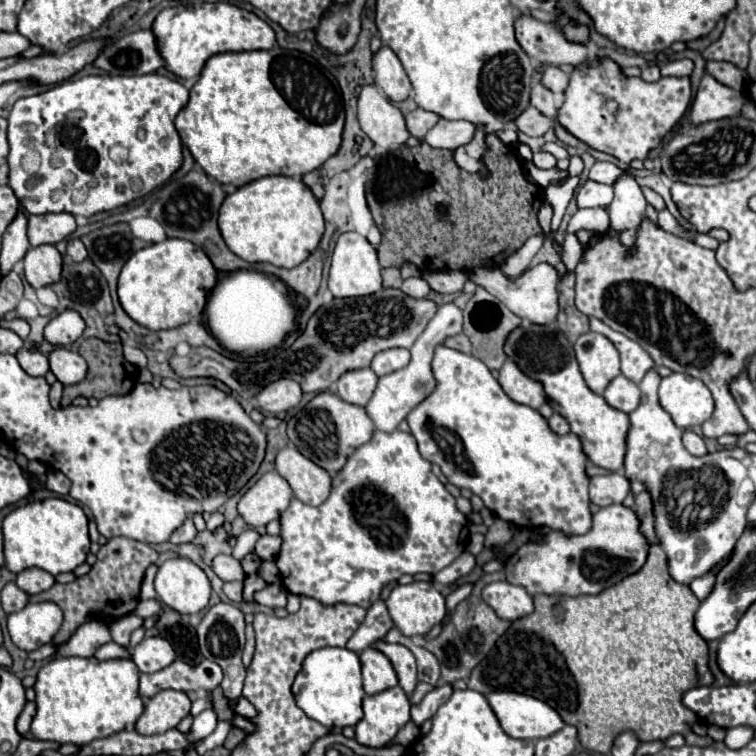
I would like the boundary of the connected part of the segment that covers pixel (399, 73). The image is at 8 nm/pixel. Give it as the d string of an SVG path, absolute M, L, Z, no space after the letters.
M381 46L373 54L373 72L375 72L375 84L393 100L405 100L411 92L409 76L403 70L403 64L399 62L397 54L389 46Z

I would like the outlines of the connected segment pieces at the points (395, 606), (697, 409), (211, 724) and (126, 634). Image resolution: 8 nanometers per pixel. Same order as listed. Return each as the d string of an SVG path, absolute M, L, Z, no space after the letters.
M429 582L399 584L387 598L389 614L405 636L427 634L445 616L445 598Z
M679 372L661 380L659 402L681 430L701 426L711 418L715 408L709 388L701 380Z
M213 710L201 712L201 714L195 716L195 720L193 720L193 726L191 726L191 730L189 730L189 742L195 744L197 740L207 738L207 736L215 730L215 726L217 726L217 716L215 716L215 712L213 712Z
M127 614L127 616L119 618L117 622L113 622L109 627L112 640L121 646L130 649L131 632L133 632L135 628L139 628L141 622L143 622L143 620L137 618L135 614Z

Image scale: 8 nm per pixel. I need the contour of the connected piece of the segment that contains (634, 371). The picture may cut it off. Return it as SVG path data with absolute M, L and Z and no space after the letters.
M591 318L591 330L607 336L615 344L615 348L621 354L621 374L625 378L633 380L635 384L639 384L643 380L645 372L653 366L651 356L635 340L627 338L625 334L617 332L617 330L611 330L607 324L603 324L597 318Z

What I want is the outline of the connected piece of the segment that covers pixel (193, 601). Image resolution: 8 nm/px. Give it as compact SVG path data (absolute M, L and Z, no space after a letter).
M173 558L159 566L155 590L159 600L179 614L201 612L207 608L211 596L211 584L205 572L185 558Z

